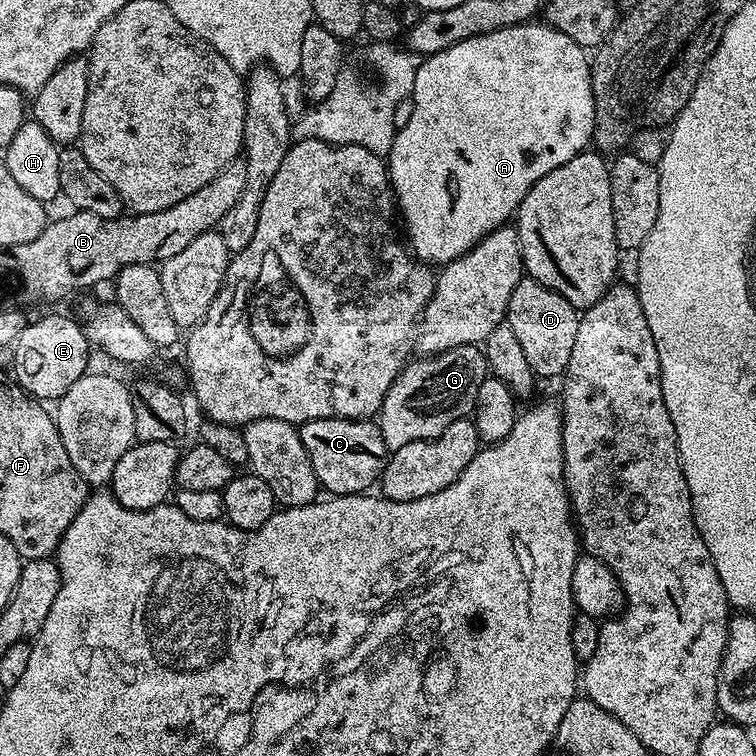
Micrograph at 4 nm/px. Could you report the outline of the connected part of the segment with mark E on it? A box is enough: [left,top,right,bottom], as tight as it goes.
[11,316,90,402]

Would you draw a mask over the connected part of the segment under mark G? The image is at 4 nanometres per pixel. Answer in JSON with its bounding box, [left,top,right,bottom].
[378,344,489,450]

